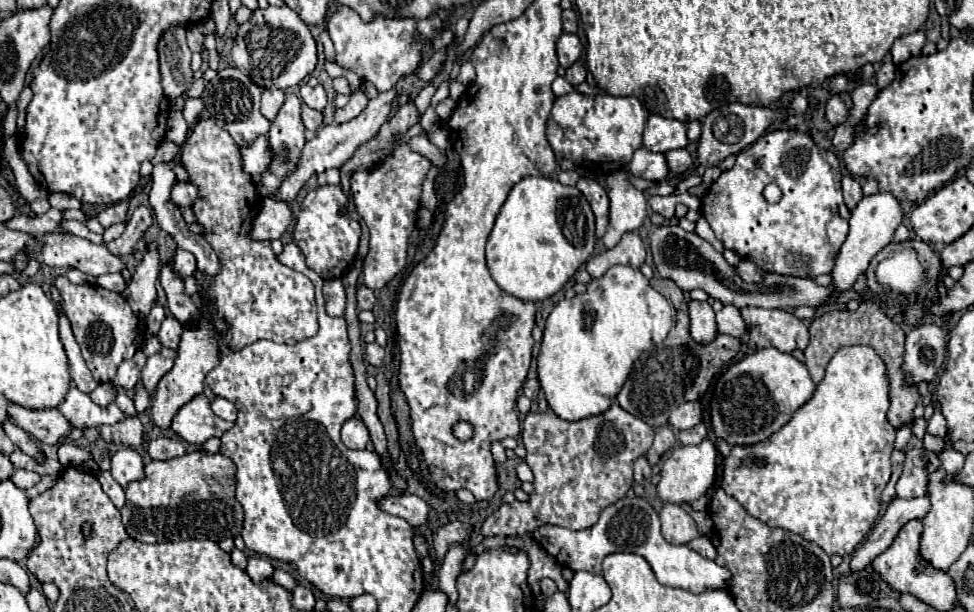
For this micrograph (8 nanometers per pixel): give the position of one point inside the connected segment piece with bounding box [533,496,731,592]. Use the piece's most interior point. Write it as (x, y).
(631, 525)

